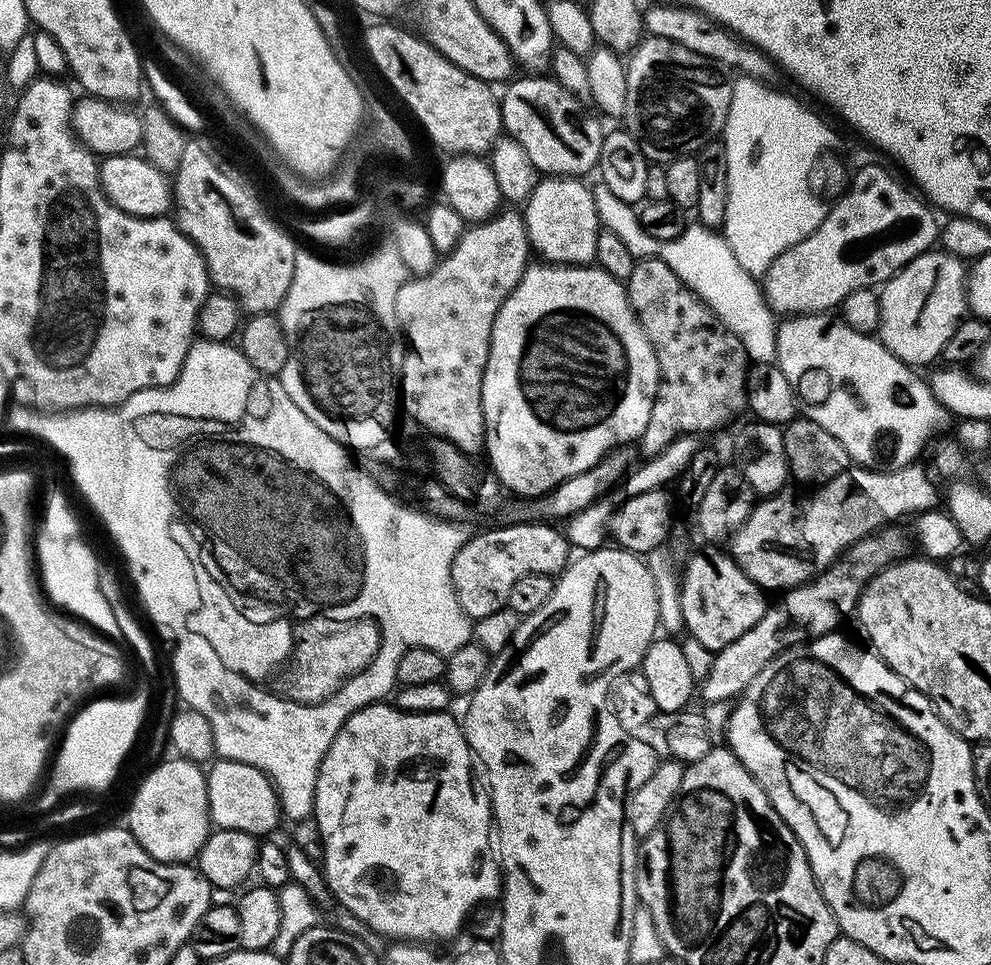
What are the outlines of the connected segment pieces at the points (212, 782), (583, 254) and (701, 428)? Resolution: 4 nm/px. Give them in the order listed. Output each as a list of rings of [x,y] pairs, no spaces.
[[[216,758],[211,761],[210,767],[206,772],[206,790],[208,813],[213,825],[226,830],[242,830],[257,838],[272,834],[282,821],[282,813],[271,778],[254,766],[246,766],[246,762]]]
[[[550,176],[542,178],[538,186],[534,186],[534,194],[523,205],[522,215],[524,225],[528,231],[528,243],[531,251],[536,252],[541,261],[549,264],[586,264],[591,265],[596,258],[598,246],[598,234],[601,230],[601,222],[598,218],[598,210],[594,206],[592,188],[584,185],[585,181],[571,176]]]
[[[652,256],[637,259],[634,274],[626,282],[628,301],[648,336],[650,346],[656,355],[658,370],[660,371],[660,385],[654,398],[654,410],[650,410],[650,422],[646,422],[646,430],[640,435],[638,452],[641,457],[657,456],[670,446],[670,442],[679,436],[695,436],[712,432],[723,426],[727,420],[732,420],[741,411],[745,411],[748,395],[746,382],[750,361],[742,342],[738,342],[736,335],[725,326],[719,318],[698,298],[698,294],[691,292],[666,266],[666,262],[656,260]]]

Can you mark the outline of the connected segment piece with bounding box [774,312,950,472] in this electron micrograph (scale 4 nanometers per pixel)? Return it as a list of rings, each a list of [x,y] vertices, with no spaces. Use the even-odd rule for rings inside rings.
[[[805,312],[803,316],[789,315],[787,318],[781,319],[778,324],[778,354],[774,361],[782,370],[782,374],[786,374],[786,378],[790,378],[790,386],[796,391],[797,401],[806,411],[807,419],[818,422],[818,426],[822,426],[822,430],[826,430],[829,434],[834,434],[834,438],[838,438],[838,442],[842,442],[842,450],[846,450],[849,461],[853,465],[870,468],[878,472],[888,472],[892,468],[901,468],[907,464],[915,464],[921,459],[920,455],[924,452],[924,446],[929,442],[930,436],[947,420],[950,420],[950,413],[944,409],[942,402],[938,402],[938,398],[934,398],[931,383],[927,379],[924,380],[919,376],[915,367],[902,363],[894,354],[890,354],[890,350],[875,335],[867,336],[858,330],[850,330],[850,326],[846,326],[846,322],[837,318],[828,312]]]

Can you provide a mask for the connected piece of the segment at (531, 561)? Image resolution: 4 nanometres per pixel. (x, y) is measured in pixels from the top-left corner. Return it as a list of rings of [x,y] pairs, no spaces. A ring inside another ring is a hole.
[[[504,522],[501,528],[477,531],[461,546],[454,554],[452,585],[469,620],[475,622],[486,618],[486,614],[494,614],[494,610],[508,607],[510,589],[518,578],[526,578],[526,574],[555,577],[568,567],[568,538],[555,527],[559,528],[552,522]]]

